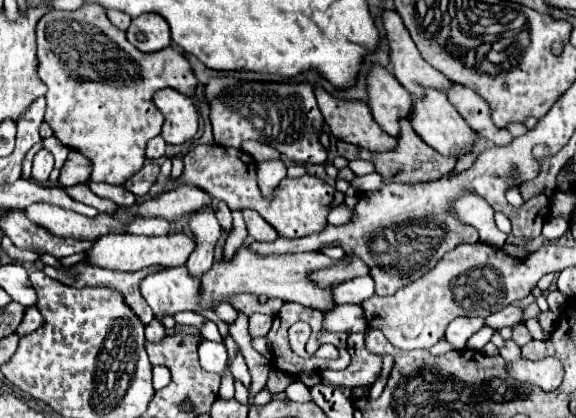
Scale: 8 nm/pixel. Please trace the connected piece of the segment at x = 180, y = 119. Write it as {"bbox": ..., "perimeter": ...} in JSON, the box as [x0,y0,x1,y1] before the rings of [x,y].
{"bbox":[153,89,199,145],"perimeter":[[[161,89],[153,95],[153,103],[165,115],[161,137],[169,145],[183,145],[199,131],[199,115],[193,101],[175,89]]]}

